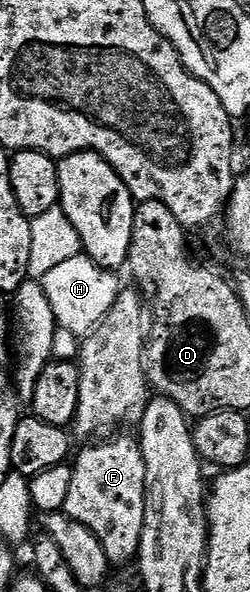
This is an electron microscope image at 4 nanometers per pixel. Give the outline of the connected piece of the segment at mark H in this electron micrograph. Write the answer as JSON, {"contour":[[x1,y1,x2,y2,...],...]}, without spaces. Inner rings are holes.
{"contour":[[86,254,64,261,62,265,57,265,57,269,49,269,49,273,41,276,41,282,45,297,49,297,56,324,62,330,80,337,90,335,113,309,113,301,117,301,121,284,115,275,118,274,114,270,99,267]]}

